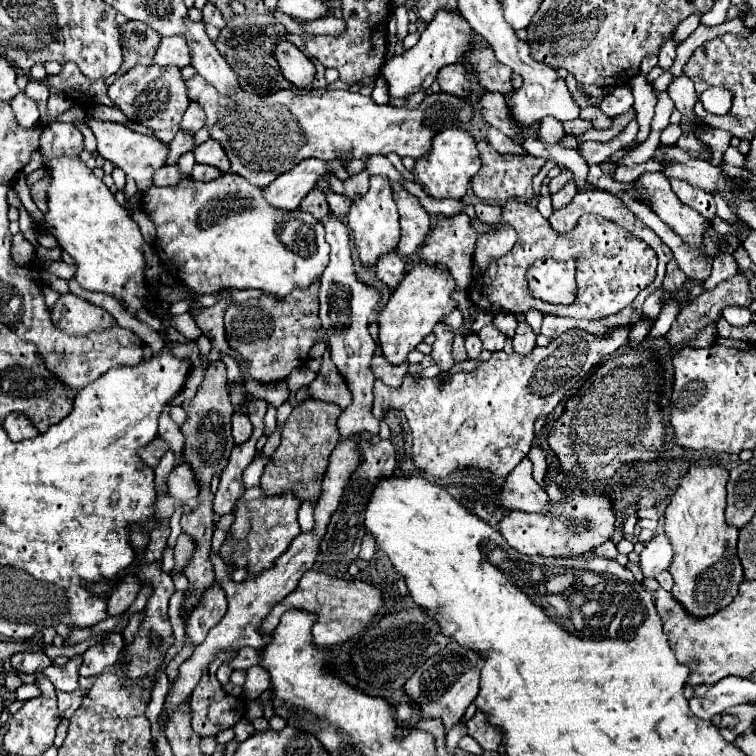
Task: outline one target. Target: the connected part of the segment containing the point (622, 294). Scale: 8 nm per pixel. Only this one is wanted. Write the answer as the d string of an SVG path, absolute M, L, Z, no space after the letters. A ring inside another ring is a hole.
M508 199L502 205L502 223L510 223L516 233L518 233L518 241L512 247L512 251L504 257L500 257L496 263L492 263L488 267L488 271L484 275L478 275L478 279L474 277L472 283L468 285L468 295L470 301L478 307L482 307L482 311L488 313L526 313L530 307L536 307L542 313L556 313L556 315L566 315L566 317L584 317L584 319L602 319L606 315L618 313L622 311L626 305L630 305L636 295L646 289L656 275L656 265L658 265L658 257L656 253L652 253L652 247L644 245L644 241L636 239L634 235L630 235L624 227L600 217L600 215L584 215L580 217L578 225L568 231L568 233L558 233L556 229L550 227L548 219L544 219L540 215L540 211L536 209L536 205L526 203L522 199ZM536 259L554 259L554 261L568 261L568 259L578 259L576 265L576 299L572 305L554 305L542 299L536 299L530 295L528 289L528 279L526 273L528 269L534 265Z

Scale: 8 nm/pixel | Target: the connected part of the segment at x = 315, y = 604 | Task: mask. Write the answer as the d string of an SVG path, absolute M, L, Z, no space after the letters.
M306 571L298 583L298 587L284 597L278 605L274 605L272 613L266 617L264 625L262 625L262 633L272 633L282 617L282 613L286 613L288 609L308 609L312 613L318 615L316 625L312 627L312 635L316 645L342 645L348 639L364 633L364 629L368 629L368 625L376 623L376 617L380 613L380 609L384 609L384 599L382 599L382 591L380 587L366 583L366 581L346 581L346 579L338 579L320 571Z

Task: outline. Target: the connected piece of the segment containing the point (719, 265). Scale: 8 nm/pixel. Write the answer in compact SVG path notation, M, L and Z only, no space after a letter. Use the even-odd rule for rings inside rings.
M720 253L712 263L712 275L704 281L704 289L714 289L720 281L740 273L734 257L730 253Z

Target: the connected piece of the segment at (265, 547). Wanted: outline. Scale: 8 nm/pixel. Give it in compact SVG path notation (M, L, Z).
M262 487L246 489L236 503L236 519L220 549L222 559L226 563L232 563L234 567L248 567L252 573L262 573L270 569L274 561L288 549L290 541L302 533L296 519L298 509L300 499L290 491L268 497Z

